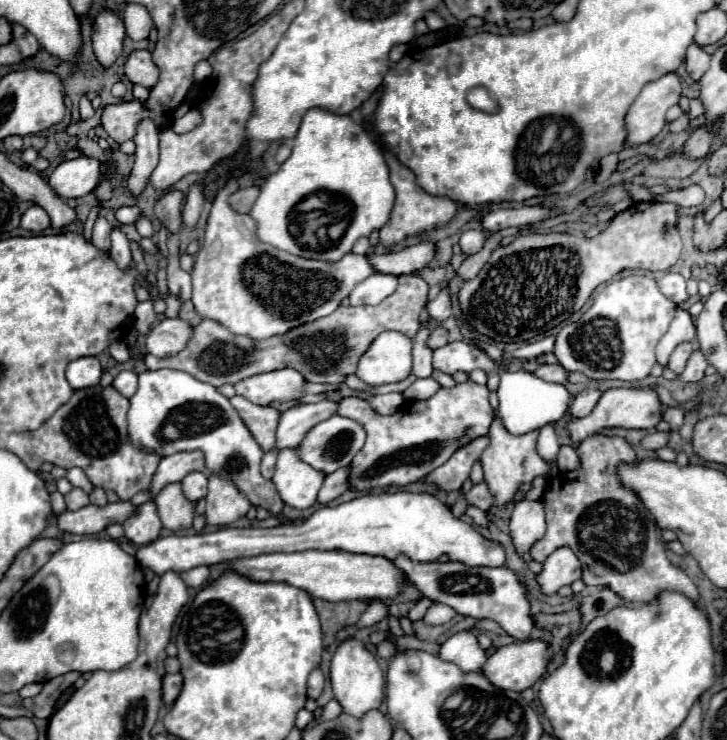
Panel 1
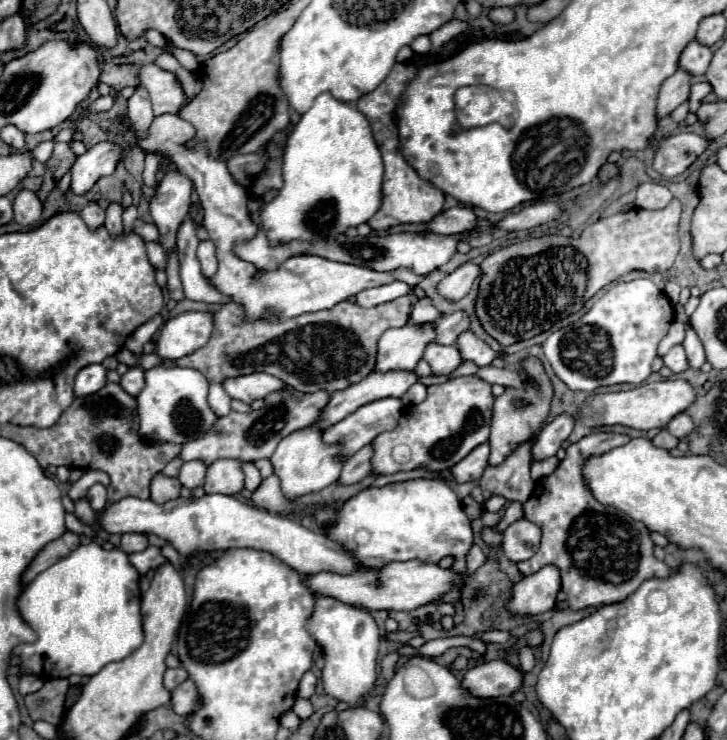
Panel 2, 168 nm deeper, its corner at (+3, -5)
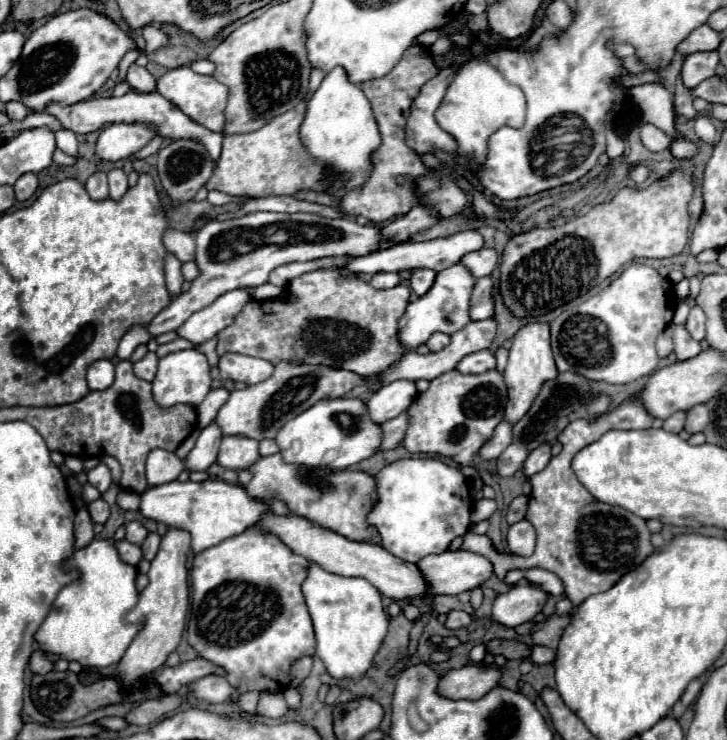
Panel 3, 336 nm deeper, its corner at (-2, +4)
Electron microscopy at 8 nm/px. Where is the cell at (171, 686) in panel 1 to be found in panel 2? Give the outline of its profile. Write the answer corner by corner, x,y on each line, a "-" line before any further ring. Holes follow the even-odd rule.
184,680
178,688
174,688
170,706
180,716
186,716
200,706
200,698
198,698
198,692
196,692
196,686
192,680

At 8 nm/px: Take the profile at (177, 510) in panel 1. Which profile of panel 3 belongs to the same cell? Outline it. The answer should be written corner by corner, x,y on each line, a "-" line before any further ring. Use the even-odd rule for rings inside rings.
151,449
147,457
147,483
153,487
175,481
183,469
183,461
173,451

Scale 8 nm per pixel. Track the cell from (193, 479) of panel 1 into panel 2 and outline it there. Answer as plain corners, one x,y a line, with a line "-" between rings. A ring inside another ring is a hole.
192,460
192,462
184,462
178,474
178,480
182,486
186,486
188,490
194,490
198,486
204,486
204,476
206,476
206,466
200,460

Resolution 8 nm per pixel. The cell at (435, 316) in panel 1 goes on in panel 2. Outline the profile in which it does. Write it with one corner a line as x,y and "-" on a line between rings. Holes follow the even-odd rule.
462,264
458,270
454,270
452,274
448,274
438,286
438,294
444,296
448,302
458,302
460,298
464,298
468,294
468,290
472,288
474,280
480,276
480,266
476,264

